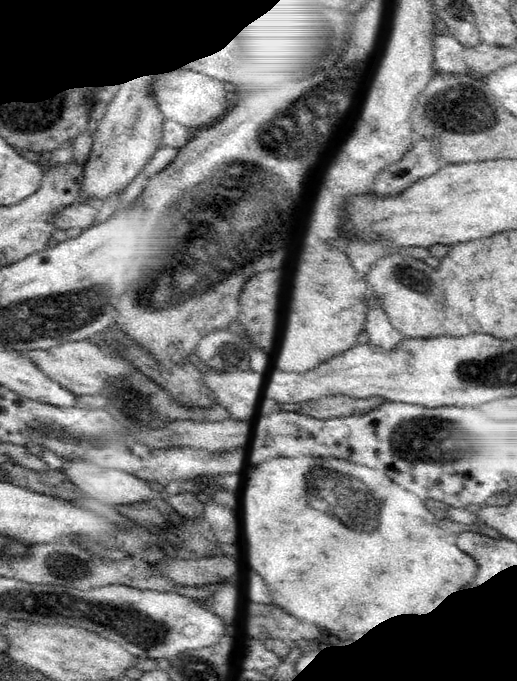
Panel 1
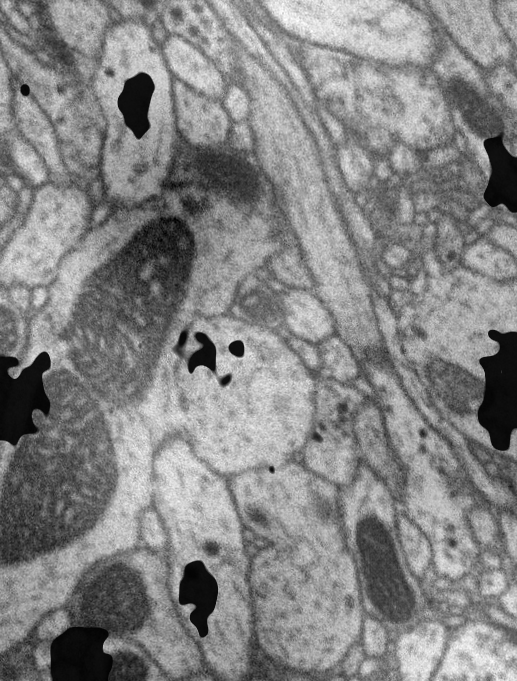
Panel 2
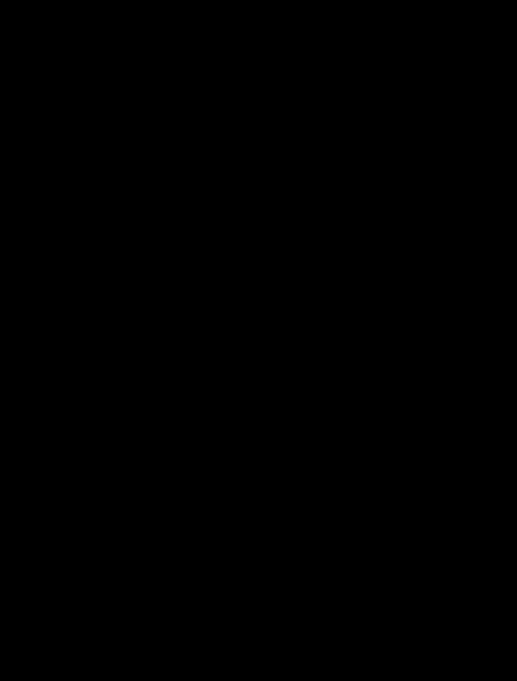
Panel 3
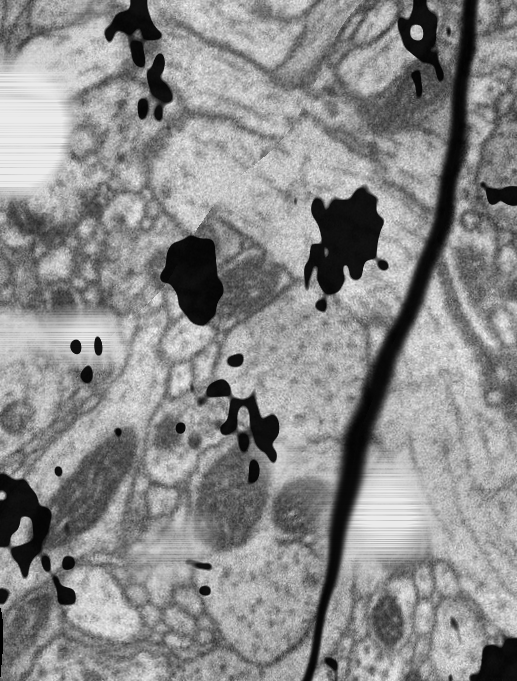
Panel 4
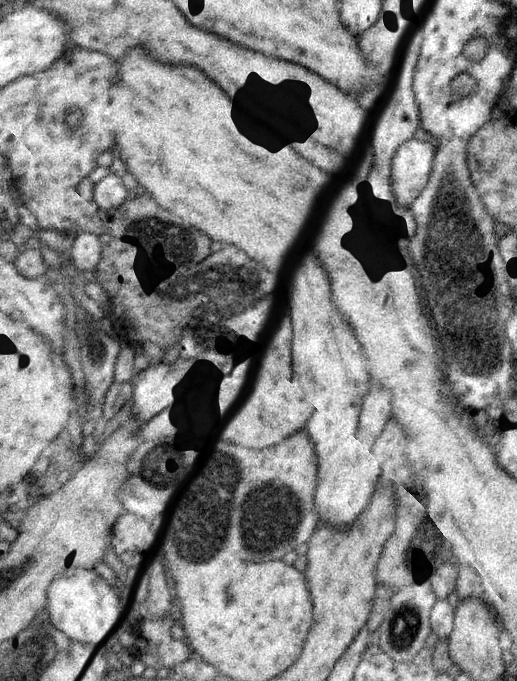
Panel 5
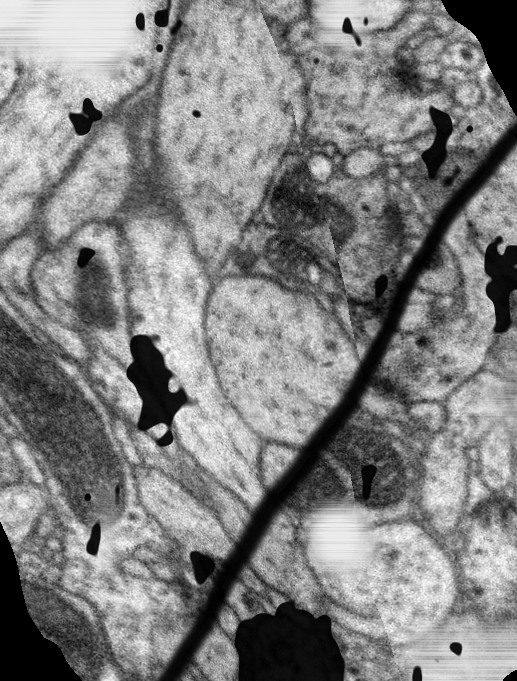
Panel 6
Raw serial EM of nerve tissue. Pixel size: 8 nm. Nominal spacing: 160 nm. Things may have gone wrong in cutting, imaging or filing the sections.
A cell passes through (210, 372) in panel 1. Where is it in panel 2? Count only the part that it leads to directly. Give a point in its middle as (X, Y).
(306, 318)

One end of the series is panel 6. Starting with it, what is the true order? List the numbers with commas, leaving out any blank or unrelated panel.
6, 5, 4, 2, 1

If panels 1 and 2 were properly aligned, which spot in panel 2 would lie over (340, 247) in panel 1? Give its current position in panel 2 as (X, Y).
(213, 474)

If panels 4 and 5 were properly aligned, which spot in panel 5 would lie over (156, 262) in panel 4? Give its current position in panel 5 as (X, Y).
(149, 239)

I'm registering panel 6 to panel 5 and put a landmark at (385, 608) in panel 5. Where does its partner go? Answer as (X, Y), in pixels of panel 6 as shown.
(267, 606)

